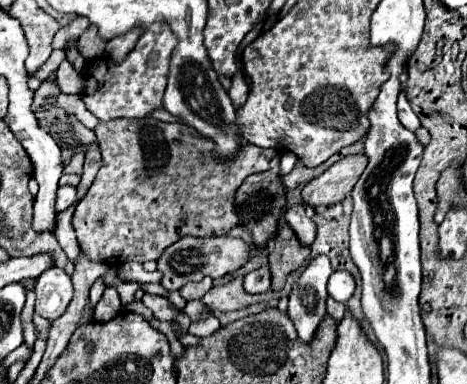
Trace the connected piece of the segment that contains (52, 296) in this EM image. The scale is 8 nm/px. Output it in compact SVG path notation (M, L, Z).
M49 267L45 273L37 277L35 293L35 311L45 319L55 321L61 313L65 313L69 299L73 299L71 277L59 267Z

